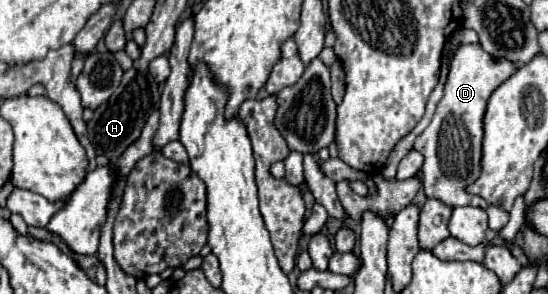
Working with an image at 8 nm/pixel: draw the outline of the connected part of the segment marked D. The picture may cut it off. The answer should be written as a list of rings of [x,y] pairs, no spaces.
[[[463,44],[455,58],[451,60],[451,70],[445,82],[445,94],[437,104],[435,116],[427,130],[415,138],[413,148],[425,156],[423,162],[423,190],[427,198],[437,198],[443,204],[457,206],[477,206],[487,208],[489,204],[481,196],[467,192],[481,172],[481,138],[483,138],[483,116],[487,100],[493,90],[497,90],[517,66],[507,60],[491,58],[479,44]]]

